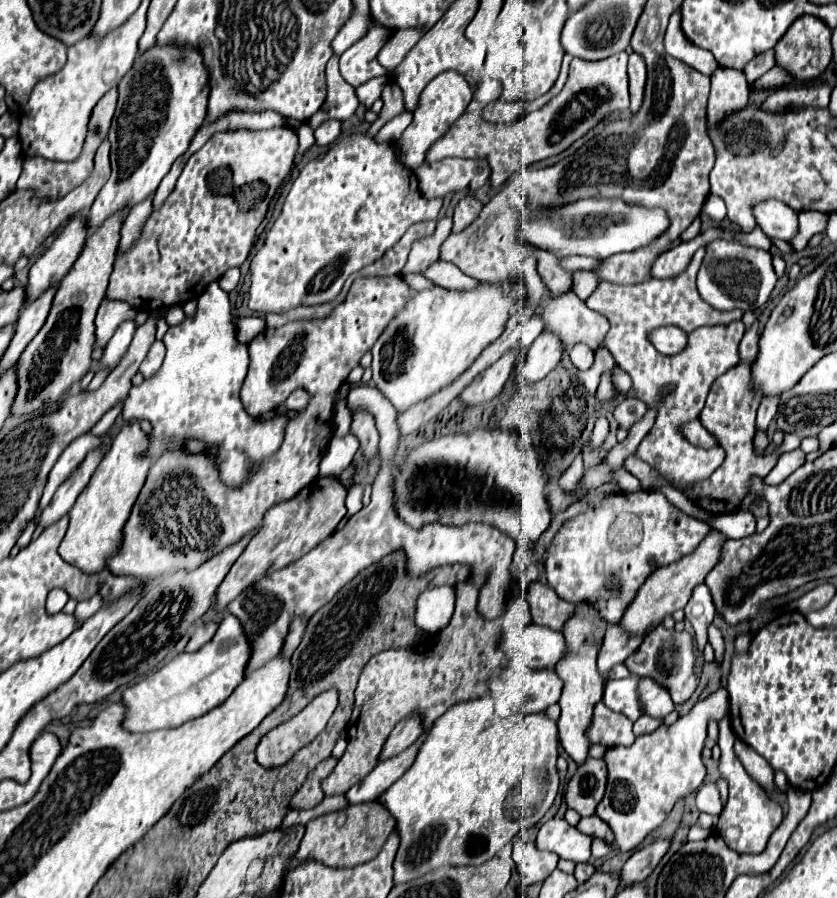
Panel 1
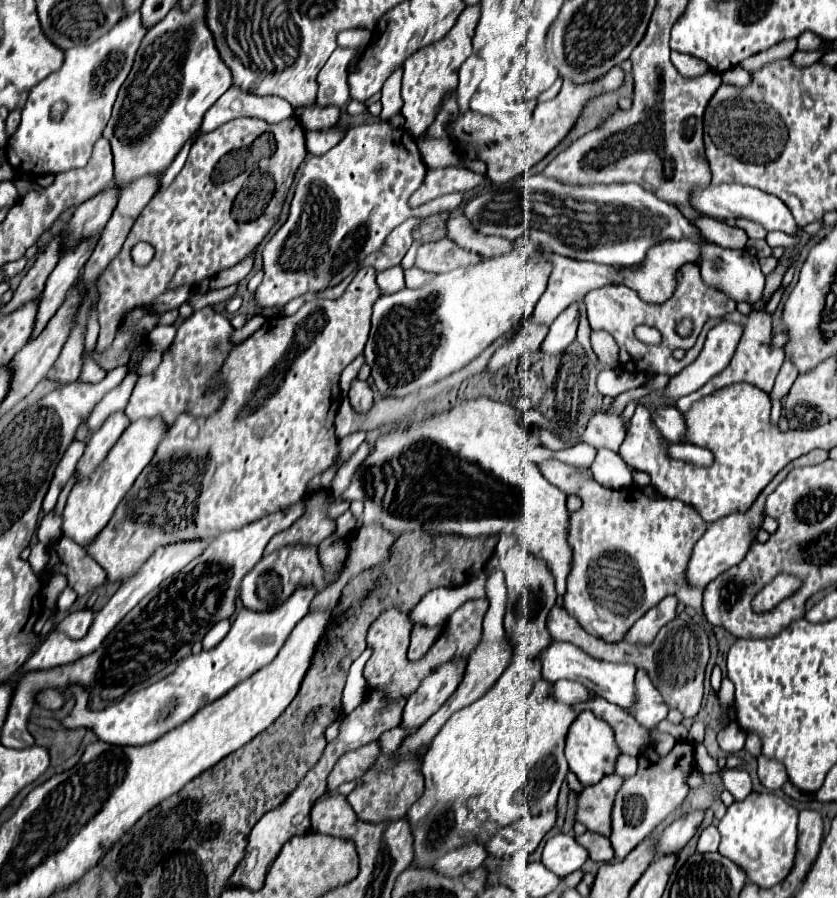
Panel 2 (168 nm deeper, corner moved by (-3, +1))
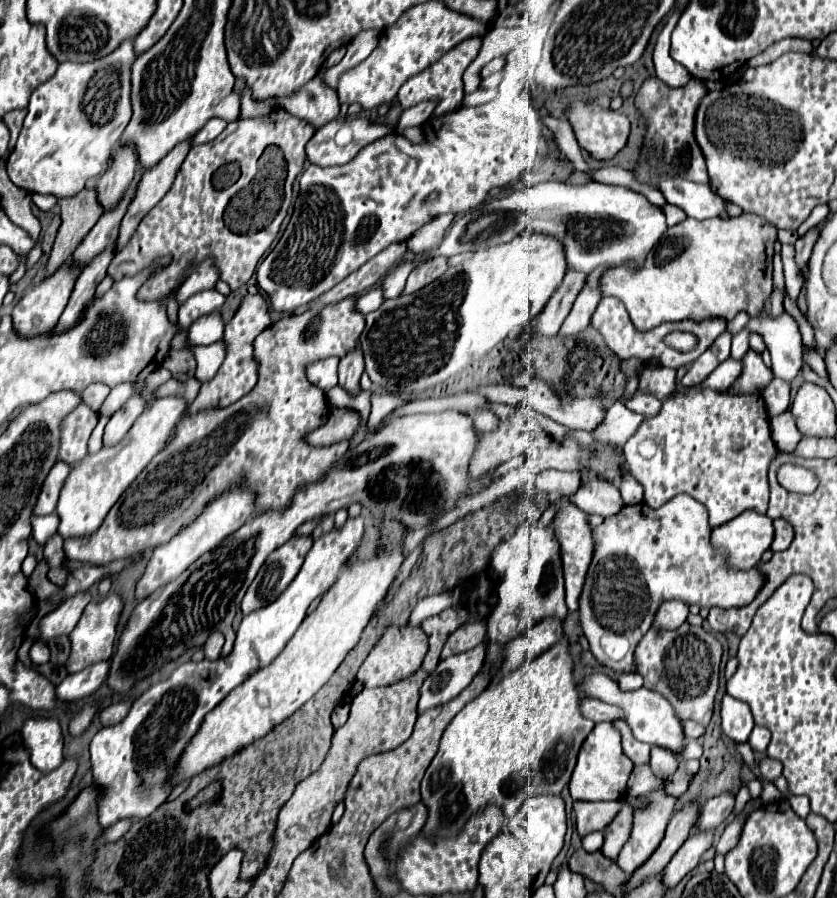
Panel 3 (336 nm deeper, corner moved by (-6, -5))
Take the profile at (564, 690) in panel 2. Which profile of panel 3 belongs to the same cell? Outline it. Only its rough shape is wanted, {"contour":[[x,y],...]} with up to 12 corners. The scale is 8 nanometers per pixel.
{"contour":[[582,698],[582,714],[592,722],[624,720],[618,706]]}

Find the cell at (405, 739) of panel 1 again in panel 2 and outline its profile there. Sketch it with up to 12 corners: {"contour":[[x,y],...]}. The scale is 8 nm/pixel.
{"contour":[[463,660],[437,668],[407,700],[401,728],[417,730],[457,690]]}

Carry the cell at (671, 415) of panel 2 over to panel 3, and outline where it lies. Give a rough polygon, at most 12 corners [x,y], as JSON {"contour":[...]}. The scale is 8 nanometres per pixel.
{"contour":[[636,390],[622,396],[626,408],[646,416],[656,416],[662,402],[654,394]]}

